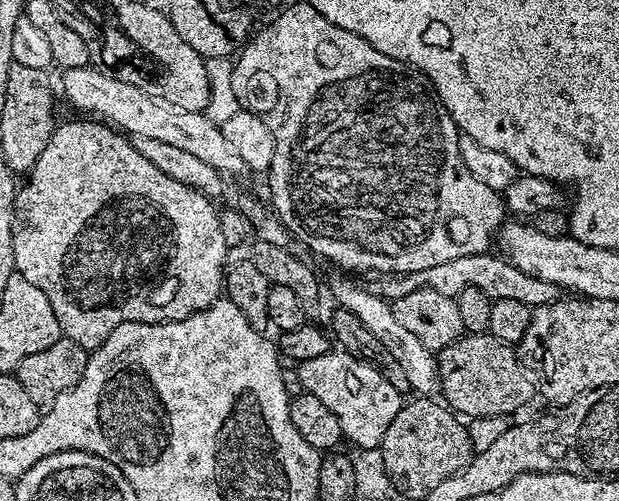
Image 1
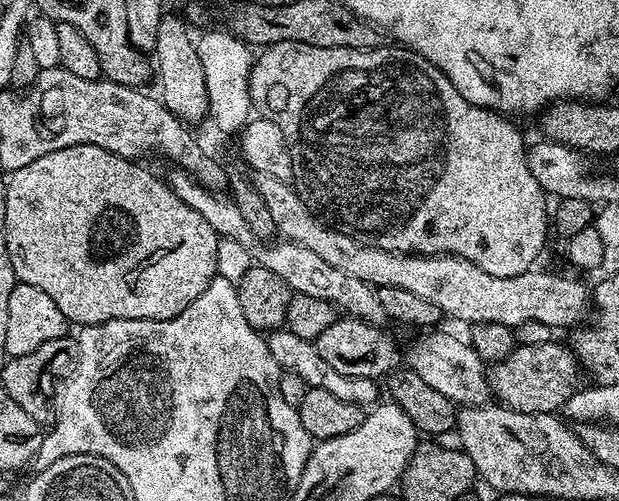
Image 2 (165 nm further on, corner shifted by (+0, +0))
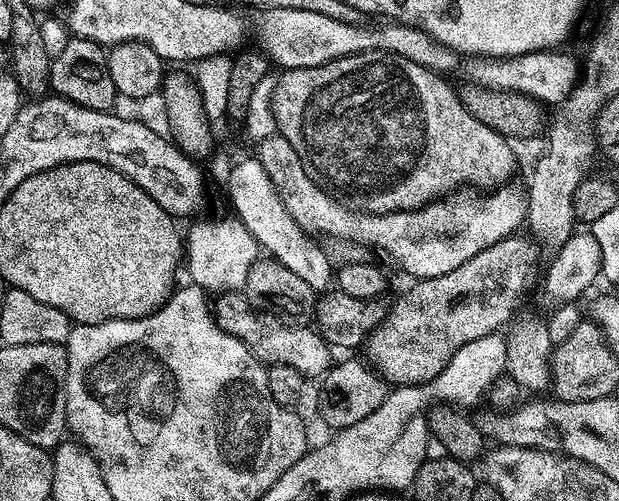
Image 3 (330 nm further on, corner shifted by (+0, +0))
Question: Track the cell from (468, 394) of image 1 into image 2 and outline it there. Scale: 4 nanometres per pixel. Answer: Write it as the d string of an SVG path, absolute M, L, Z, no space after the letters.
M567 343L516 347L504 360L487 369L491 395L503 407L526 414L535 412L559 413L576 389L581 387L582 365Z

